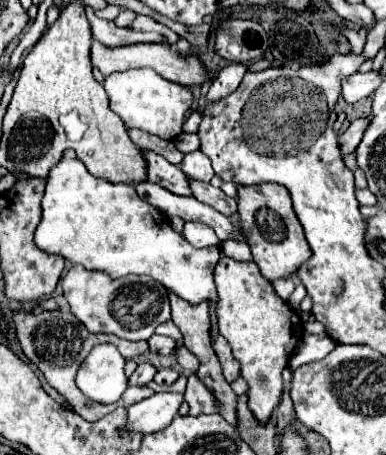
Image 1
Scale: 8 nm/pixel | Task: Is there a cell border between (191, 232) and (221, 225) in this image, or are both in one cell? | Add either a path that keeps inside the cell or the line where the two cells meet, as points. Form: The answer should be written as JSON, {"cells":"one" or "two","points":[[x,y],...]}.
{"cells":"two","points":[[186,222],[203,222],[205,225],[208,225],[210,226],[210,228],[212,228],[213,233],[216,233],[216,236],[220,238],[221,241]]}

